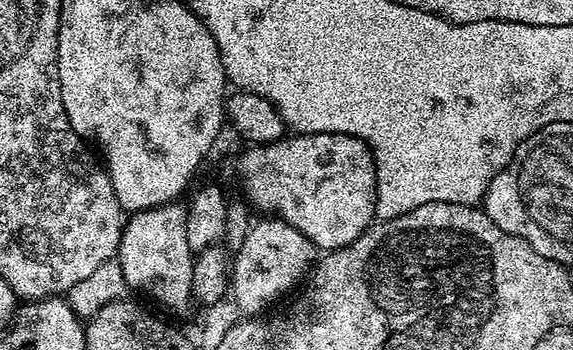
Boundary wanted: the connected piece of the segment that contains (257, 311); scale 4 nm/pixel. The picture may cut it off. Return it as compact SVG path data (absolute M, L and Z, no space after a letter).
M262 217L259 219L262 220L260 220L259 223L257 220L257 222L251 226L247 236L244 237L244 245L241 245L239 251L232 256L229 294L232 296L234 306L246 317L261 316L263 312L267 310L265 307L268 306L269 303L276 302L281 295L287 294L286 296L289 296L291 292L303 282L308 268L316 259L314 243L308 241L308 237L304 237L304 233L300 233L300 229L292 229L292 225L288 225L277 217Z

